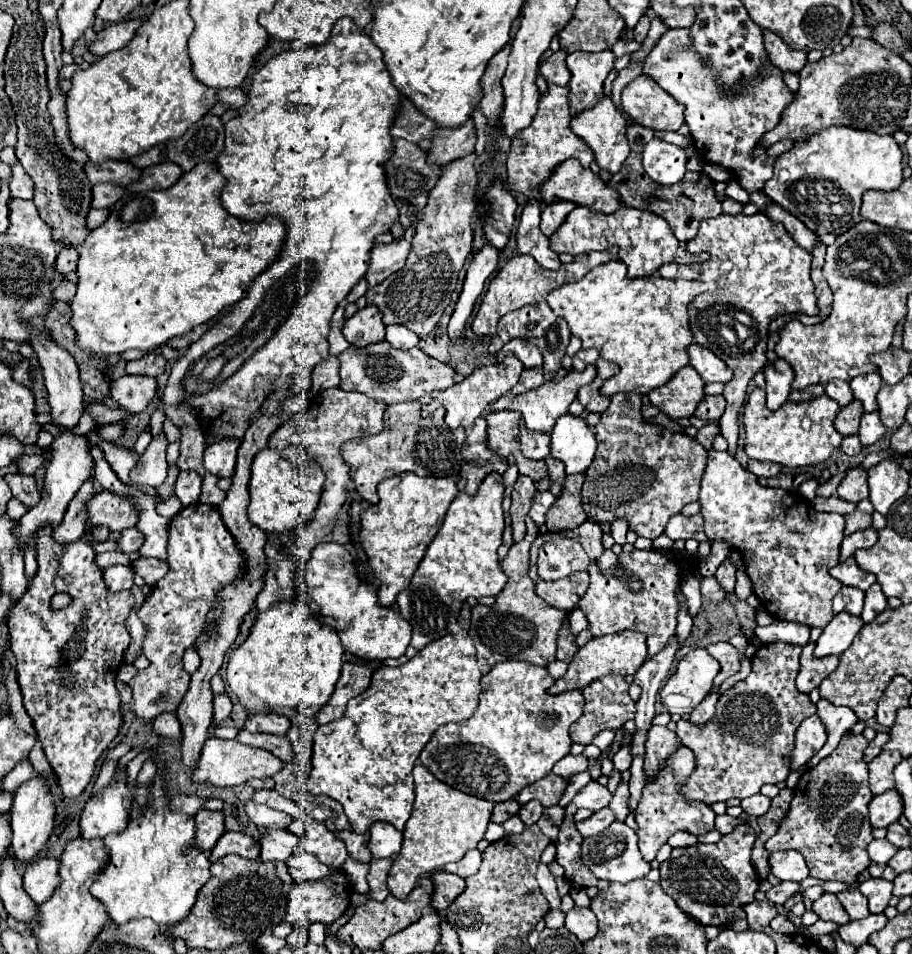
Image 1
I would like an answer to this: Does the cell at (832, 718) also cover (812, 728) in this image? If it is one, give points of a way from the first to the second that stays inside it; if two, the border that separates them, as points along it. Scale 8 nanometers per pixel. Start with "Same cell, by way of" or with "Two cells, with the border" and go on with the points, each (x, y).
Two cells, with the border (807, 766), (810, 759), (822, 749), (827, 741), (826, 726), (816, 714)

